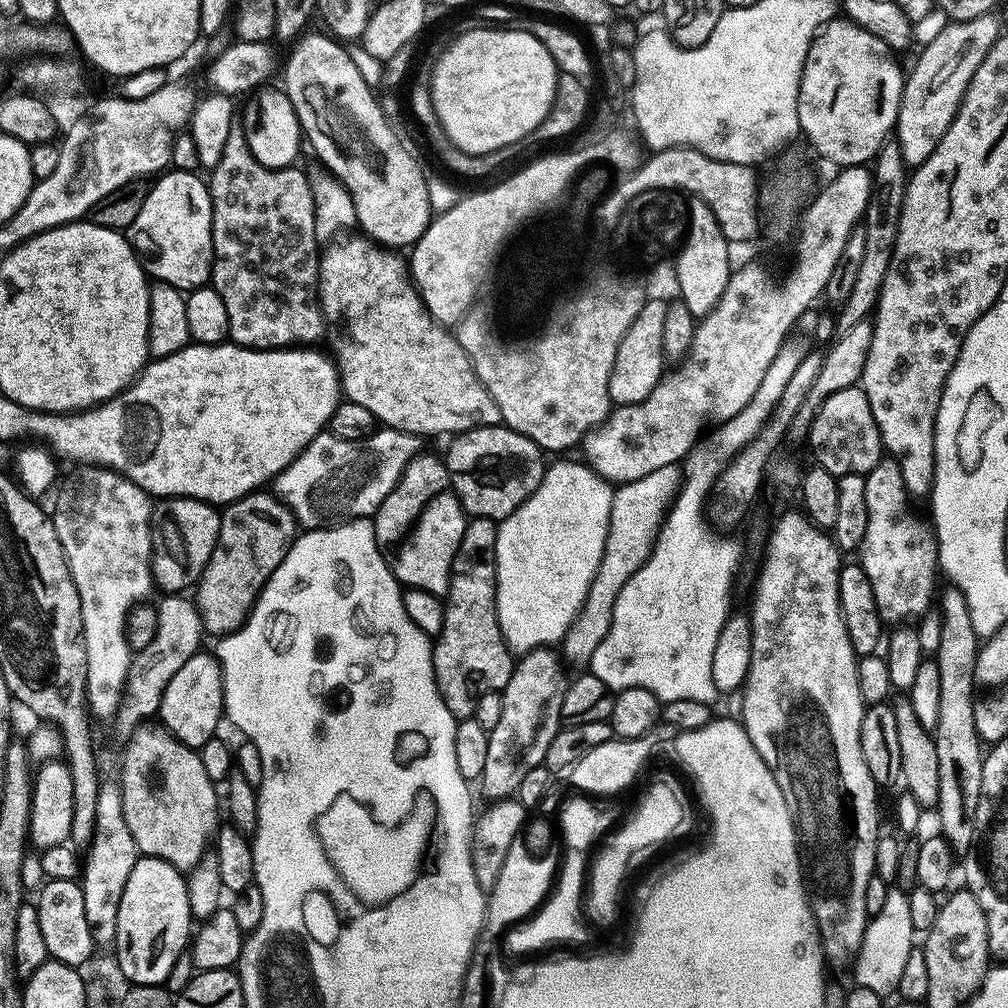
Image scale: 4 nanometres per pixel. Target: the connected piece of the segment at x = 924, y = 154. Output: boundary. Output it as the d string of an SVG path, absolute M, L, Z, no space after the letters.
M996 14L979 16L973 20L957 20L945 25L921 50L912 73L909 71L904 81L894 136L899 140L904 162L909 166L926 162L926 158L934 154L938 142L942 142L942 134L950 130L950 122L954 122L978 66L982 66L990 46L994 46L1002 34Z

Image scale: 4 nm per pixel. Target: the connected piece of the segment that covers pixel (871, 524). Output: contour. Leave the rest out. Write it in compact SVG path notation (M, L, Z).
M881 458L878 466L874 466L874 470L864 477L864 481L866 534L858 549L858 563L862 570L866 570L866 578L870 578L881 621L885 625L904 626L907 620L919 621L933 607L934 593L937 591L938 552L933 537L929 533L927 536L923 526L914 517L908 516L910 497L902 482L897 461Z

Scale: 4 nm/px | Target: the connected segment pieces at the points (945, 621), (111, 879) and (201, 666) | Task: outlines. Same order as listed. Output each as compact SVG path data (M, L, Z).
M948 586L944 593L941 591L938 596L938 611L940 613L940 621L942 622L942 642L938 645L938 650L935 654L935 662L938 666L938 674L942 677L942 695L940 705L938 705L938 726L934 733L936 745L938 746L938 802L935 806L935 811L940 812L940 828L945 840L951 844L955 853L968 852L972 848L972 843L978 840L978 832L976 836L976 811L981 811L982 801L980 799L980 791L982 790L982 766L986 759L985 749L982 747L982 741L978 730L974 730L974 702L976 701L976 675L974 674L974 666L976 665L976 656L980 653L981 641L974 634L974 622L970 622L970 610L966 606L966 598L961 594L960 589L955 586Z
M105 779L98 790L96 829L92 843L87 845L88 857L82 860L82 887L86 898L86 922L90 922L93 941L97 945L111 945L118 930L118 902L122 902L122 890L126 890L126 878L134 870L138 858L136 843L126 826L126 814L122 808L120 785L115 779Z
M201 650L178 669L174 678L170 678L170 686L166 686L166 694L162 694L158 720L175 740L198 750L217 735L216 727L223 716L224 672L207 650Z

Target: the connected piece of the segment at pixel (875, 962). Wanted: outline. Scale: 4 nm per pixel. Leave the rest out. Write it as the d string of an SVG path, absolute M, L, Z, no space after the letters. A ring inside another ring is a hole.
M889 887L882 910L869 919L862 946L854 961L855 983L866 990L874 990L874 994L882 998L888 998L891 992L895 993L899 989L910 950L914 946L915 940L912 939L916 936L916 924L912 921L912 904L908 898L907 891Z

